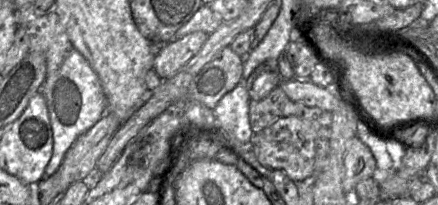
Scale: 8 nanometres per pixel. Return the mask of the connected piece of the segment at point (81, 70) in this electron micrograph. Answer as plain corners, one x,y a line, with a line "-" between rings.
76,49
70,51
56,72
47,75
41,93
49,111
53,136
52,156
44,173
44,178
49,178
58,170
65,154
77,138
92,128
107,113
108,105
97,74

